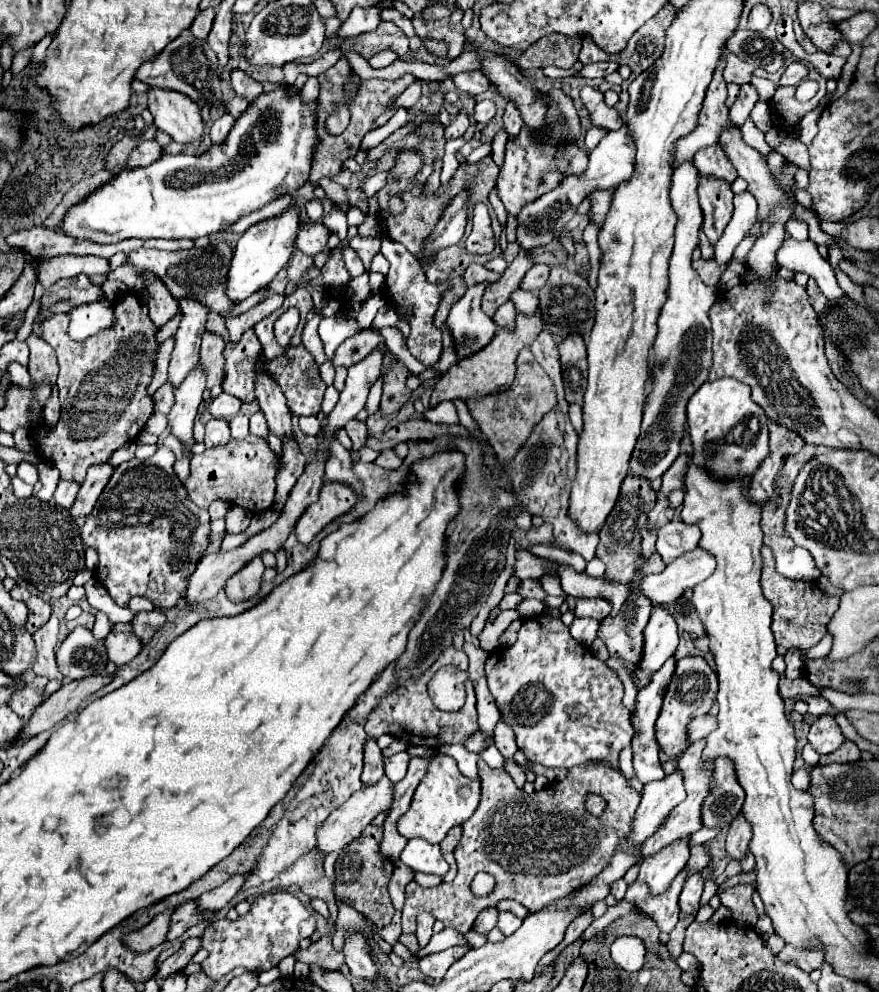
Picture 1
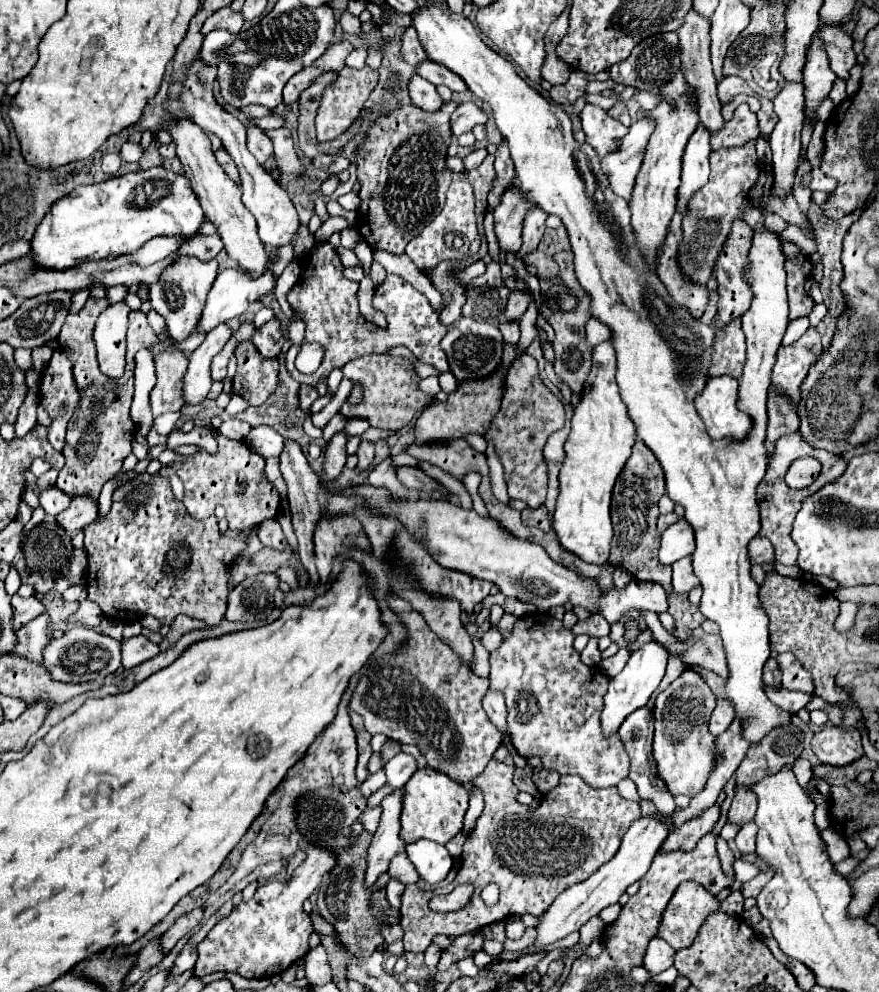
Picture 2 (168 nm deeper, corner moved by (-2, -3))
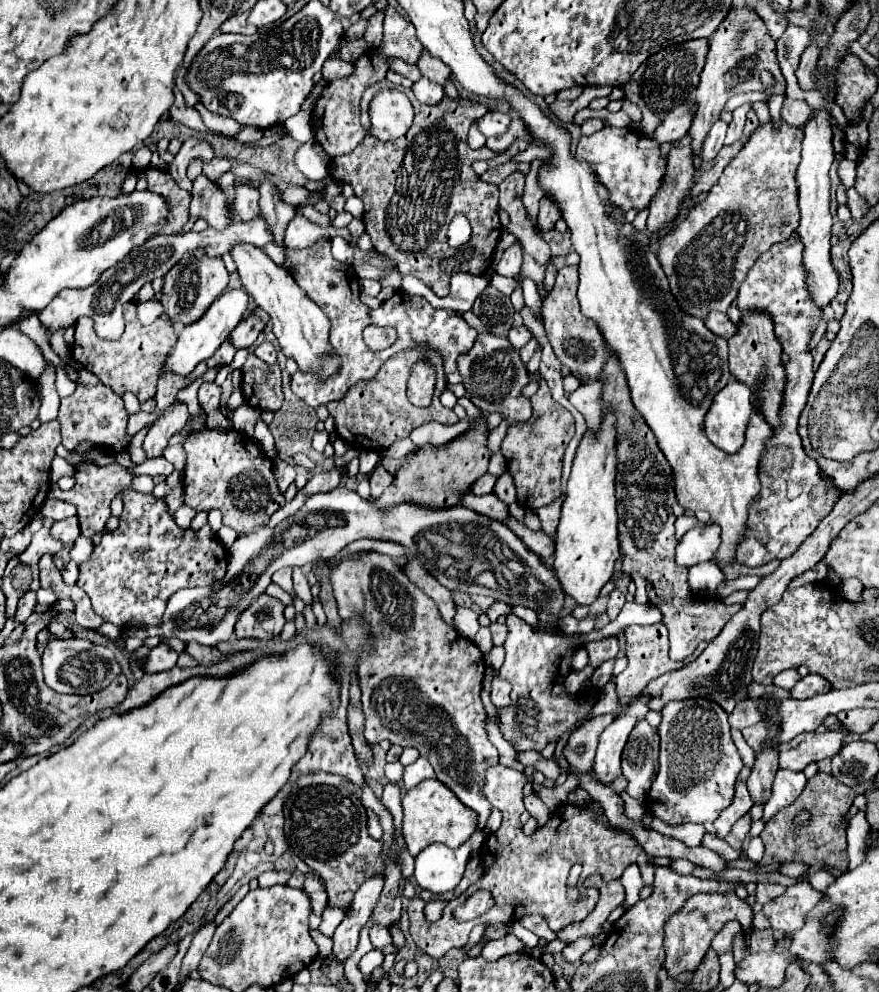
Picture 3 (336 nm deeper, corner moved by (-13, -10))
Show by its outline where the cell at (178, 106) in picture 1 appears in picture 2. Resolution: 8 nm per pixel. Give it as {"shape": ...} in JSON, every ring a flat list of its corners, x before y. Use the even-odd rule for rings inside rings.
{"shape":[[166,118,164,128,170,132,176,144,176,154,182,162,182,170,186,178,190,178,190,184,194,186,194,192,198,194,202,208,206,210,206,218,218,226,218,236,222,238,228,256,234,258,242,270,248,270,254,276,262,274,266,268,268,256,266,256,262,240,258,238,256,220,248,212,248,208,242,204,242,188,234,180,230,180,226,172,222,170,222,166,216,162,208,134,200,126,190,122,188,118,180,118,180,120]]}

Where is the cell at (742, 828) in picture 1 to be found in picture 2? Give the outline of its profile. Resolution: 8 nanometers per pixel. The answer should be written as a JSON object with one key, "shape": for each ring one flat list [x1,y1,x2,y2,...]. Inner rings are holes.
{"shape":[[736,788,736,796,732,800,730,812,728,812,728,820,736,826,744,826,748,824,756,814,756,798,754,792,750,788]]}

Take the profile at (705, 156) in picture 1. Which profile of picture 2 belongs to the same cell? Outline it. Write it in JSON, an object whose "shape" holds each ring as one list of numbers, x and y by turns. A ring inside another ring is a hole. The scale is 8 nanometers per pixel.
{"shape":[[748,142,746,146,738,148,720,148,710,154,710,180,694,198,690,200,690,218,684,218,682,230,684,240,680,242,680,266,682,272,700,284,708,282,708,276,714,268,714,254,718,254,718,246,722,246,722,238,730,234,730,226,734,218,742,218,740,210,742,206,750,206,750,194,748,190,758,178,758,172,762,170,762,162,756,156,754,142]]}

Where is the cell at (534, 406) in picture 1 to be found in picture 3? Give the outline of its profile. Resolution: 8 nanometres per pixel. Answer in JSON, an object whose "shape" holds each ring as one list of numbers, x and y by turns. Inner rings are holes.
{"shape":[[543,379,539,381,539,391,531,397,531,405,531,419,521,425,509,427,501,443,501,453,507,459,507,469,513,473,515,479,517,501,527,511,535,511,543,505,549,505,561,493,563,453,575,433,573,415,563,405,553,401,551,391]]}

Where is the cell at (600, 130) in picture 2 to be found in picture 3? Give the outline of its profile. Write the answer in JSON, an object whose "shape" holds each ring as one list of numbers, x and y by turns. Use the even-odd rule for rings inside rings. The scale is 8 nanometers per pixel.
{"shape":[[603,127,589,137,581,137,577,143,575,159,587,161,591,165,599,183,607,187,611,205,621,209,623,213,627,213,629,209,647,209,651,205,651,199,657,195,667,171,667,157,661,155,661,145,657,141,631,129,617,127]]}

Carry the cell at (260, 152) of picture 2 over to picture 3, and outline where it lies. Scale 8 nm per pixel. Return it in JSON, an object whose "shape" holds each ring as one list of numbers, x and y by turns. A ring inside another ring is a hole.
{"shape":[[261,181,259,193,261,193,261,199,259,199,261,215,265,217,265,223,273,235,273,243,283,245,285,227,297,215,295,207,283,203,279,197,279,191,269,181]]}

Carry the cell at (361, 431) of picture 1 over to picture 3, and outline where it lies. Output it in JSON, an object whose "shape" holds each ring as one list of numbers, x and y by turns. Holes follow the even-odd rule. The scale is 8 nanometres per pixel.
{"shape":[[377,465,373,475,371,475,371,479,369,479,369,483,371,483,371,497,373,499,381,497,381,493,391,485,391,481,393,481,393,475,387,473,381,465]]}

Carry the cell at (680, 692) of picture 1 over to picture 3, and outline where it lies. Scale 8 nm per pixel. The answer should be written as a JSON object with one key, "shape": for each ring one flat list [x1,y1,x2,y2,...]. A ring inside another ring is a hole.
{"shape":[[671,701,665,705,663,721,659,725,661,737,661,755,659,755,659,773,649,789,647,809,671,827,679,827,685,823,711,823,719,817,719,813,731,805,735,797,735,781,743,767,743,761,737,753,737,747,729,733,727,713,713,705,711,701]]}

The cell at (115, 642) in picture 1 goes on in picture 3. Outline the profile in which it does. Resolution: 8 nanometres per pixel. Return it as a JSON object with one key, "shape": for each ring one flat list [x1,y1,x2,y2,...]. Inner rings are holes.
{"shape":[[159,643,155,649,149,653,149,673,161,673,169,671,177,663,177,651,173,651,167,643]]}

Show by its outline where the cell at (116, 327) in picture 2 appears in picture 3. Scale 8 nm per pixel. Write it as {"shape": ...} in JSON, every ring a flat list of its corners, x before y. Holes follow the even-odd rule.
{"shape":[[155,299,139,303,139,307,137,307,137,315,139,315,141,323,155,321,161,313,163,313,163,305,161,305,161,301,155,301]]}

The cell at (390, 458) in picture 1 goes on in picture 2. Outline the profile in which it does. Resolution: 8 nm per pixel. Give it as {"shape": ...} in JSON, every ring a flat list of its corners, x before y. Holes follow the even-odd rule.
{"shape":[[400,466,400,468,396,468,396,476,410,490,434,490,434,488,440,488,442,492,446,492,444,486,440,486,436,480,432,480,430,476,426,476,420,468]]}

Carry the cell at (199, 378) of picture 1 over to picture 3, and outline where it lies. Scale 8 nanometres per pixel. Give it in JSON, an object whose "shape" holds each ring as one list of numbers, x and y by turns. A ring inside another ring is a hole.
{"shape":[[249,313,235,329,233,329,233,333,231,333,231,339,233,339,233,343,235,343,235,347,243,347,243,345,253,345,257,339,259,339,259,335,261,335,261,331,265,329,265,321,259,317,259,315,255,315,255,313]]}

